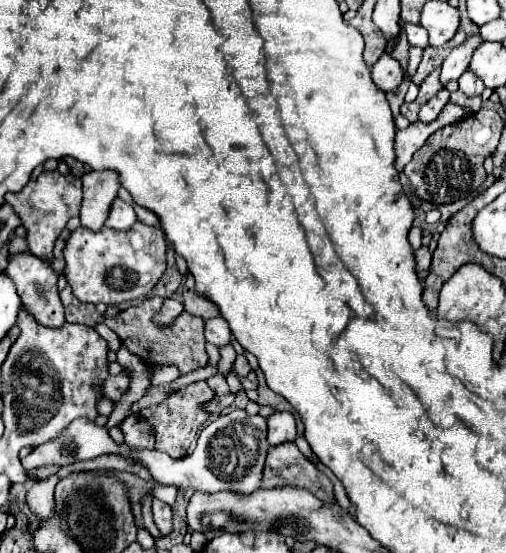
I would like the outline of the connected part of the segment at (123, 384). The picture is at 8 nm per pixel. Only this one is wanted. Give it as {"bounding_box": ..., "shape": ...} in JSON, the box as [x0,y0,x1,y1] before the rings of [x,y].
{"bounding_box":[99,371,129,401],"shape":[[[121,371],[121,373],[115,375],[115,377],[107,377],[107,379],[99,385],[99,391],[101,391],[103,397],[115,401],[115,399],[119,399],[119,397],[127,391],[127,387],[129,387],[129,375],[127,375],[127,371]]]}

